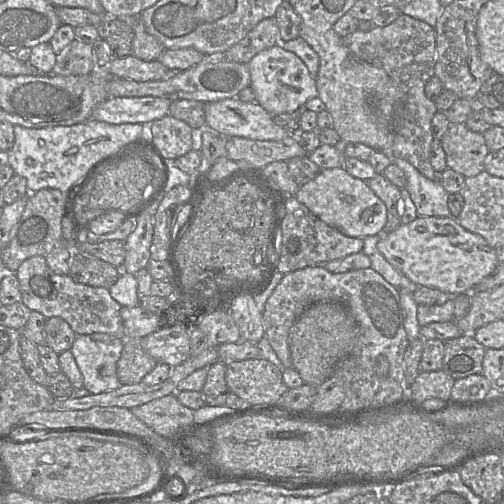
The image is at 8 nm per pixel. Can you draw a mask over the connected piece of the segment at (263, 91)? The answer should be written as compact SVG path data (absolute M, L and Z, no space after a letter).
M278 44L259 52L250 60L248 66L250 87L255 94L256 103L272 116L294 112L303 108L308 100L318 96L315 79L304 62Z

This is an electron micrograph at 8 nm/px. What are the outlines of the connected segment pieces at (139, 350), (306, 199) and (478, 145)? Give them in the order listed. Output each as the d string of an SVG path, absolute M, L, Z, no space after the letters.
M141 339L125 340L116 371L121 385L140 383L142 378L157 365L157 361L141 347Z
M343 167L320 169L312 180L299 186L295 197L317 218L344 235L363 238L383 233L387 219L384 202L369 188L366 181L353 177Z
M465 123L451 124L440 140L447 166L465 178L485 170L485 157L490 151L481 133L473 132Z

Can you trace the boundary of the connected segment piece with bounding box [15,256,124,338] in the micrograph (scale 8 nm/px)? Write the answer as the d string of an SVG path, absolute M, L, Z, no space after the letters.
M33 256L24 260L15 274L22 302L31 311L40 312L46 318L64 319L77 335L98 332L124 338L122 306L112 298L109 289L76 282L69 274L54 273L47 265L45 256Z

